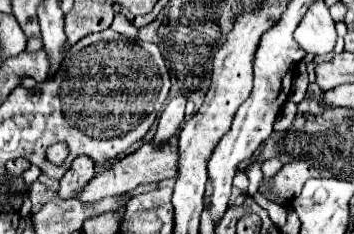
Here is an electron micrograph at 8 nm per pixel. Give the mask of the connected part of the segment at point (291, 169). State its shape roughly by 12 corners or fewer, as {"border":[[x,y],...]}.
{"border":[[305,161],[283,165],[273,177],[275,191],[293,201],[313,175]]}

